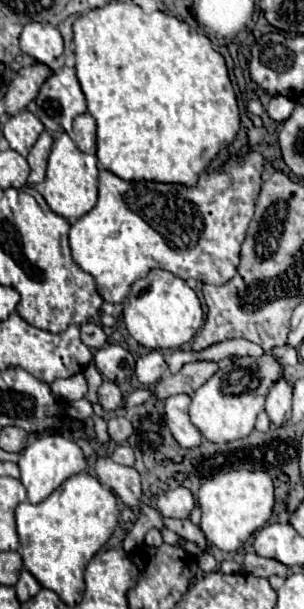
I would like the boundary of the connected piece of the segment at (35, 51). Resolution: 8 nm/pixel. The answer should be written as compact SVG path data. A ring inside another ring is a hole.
M30 22L20 34L20 50L42 64L52 64L64 50L64 40L56 26L48 22Z

